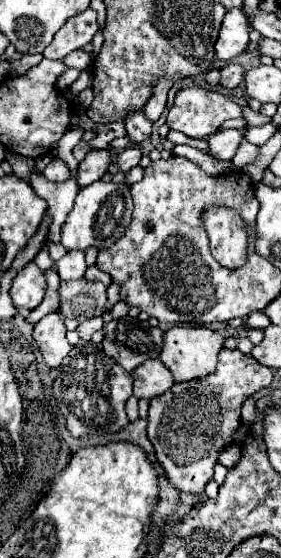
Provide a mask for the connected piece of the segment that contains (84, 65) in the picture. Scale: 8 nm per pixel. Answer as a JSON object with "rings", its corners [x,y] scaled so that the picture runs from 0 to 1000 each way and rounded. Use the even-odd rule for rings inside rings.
{"rings":[[[274,90],[238,99],[228,104],[228,113],[238,116],[238,122],[270,122],[295,127],[331,115],[331,106],[313,95]]]}

